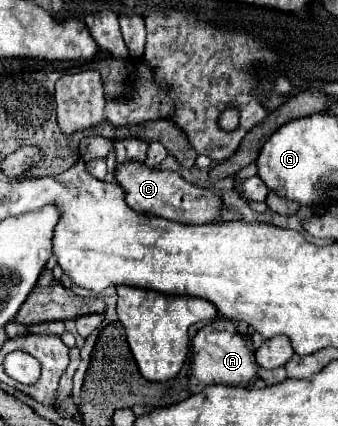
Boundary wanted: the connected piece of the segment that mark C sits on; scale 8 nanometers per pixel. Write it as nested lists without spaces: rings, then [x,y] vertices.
[[[126,161],[124,165],[114,169],[114,179],[124,189],[124,199],[128,207],[140,213],[152,213],[168,221],[190,223],[190,225],[212,223],[216,221],[216,213],[220,213],[222,199],[218,195],[214,195],[208,189],[198,189],[190,185],[174,171],[150,169],[146,165],[140,165],[138,161]]]

